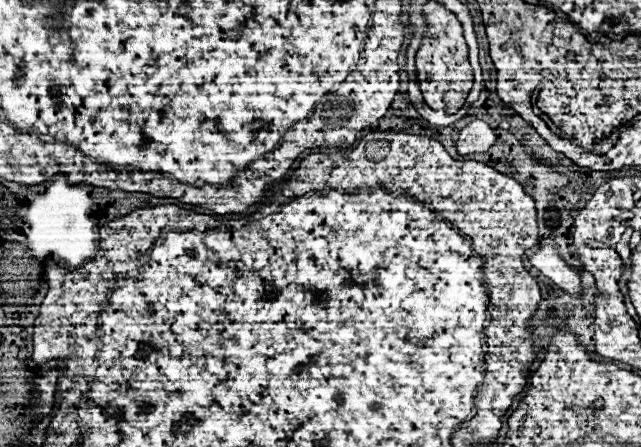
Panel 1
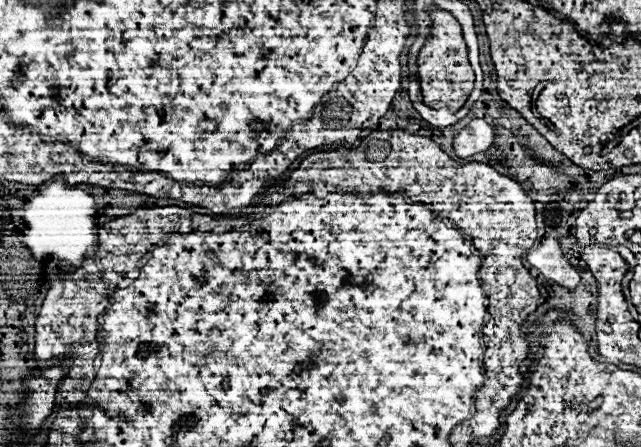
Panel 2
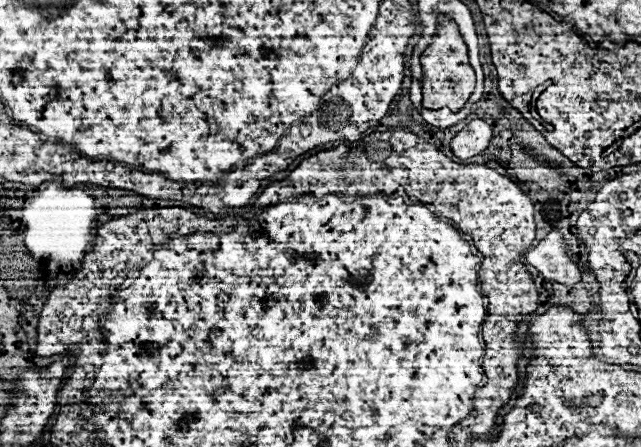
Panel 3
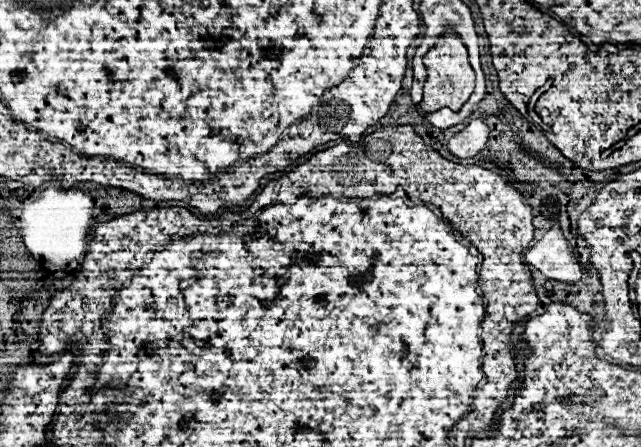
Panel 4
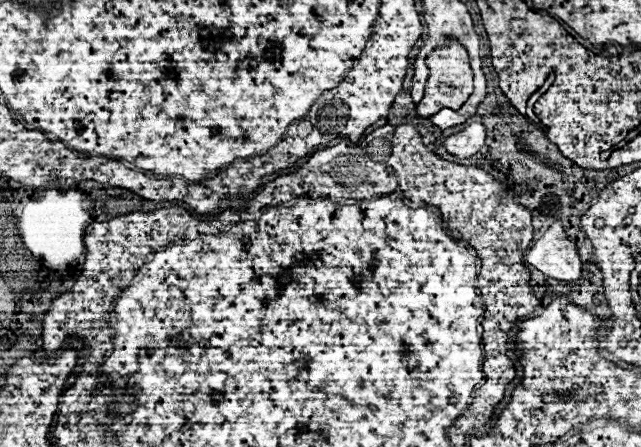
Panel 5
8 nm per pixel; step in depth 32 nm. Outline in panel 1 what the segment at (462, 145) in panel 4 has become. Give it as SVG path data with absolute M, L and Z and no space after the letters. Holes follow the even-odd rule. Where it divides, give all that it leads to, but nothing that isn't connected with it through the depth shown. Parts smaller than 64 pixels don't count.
M472 120L466 128L460 130L456 140L456 150L460 156L486 152L496 142L494 130L484 120Z

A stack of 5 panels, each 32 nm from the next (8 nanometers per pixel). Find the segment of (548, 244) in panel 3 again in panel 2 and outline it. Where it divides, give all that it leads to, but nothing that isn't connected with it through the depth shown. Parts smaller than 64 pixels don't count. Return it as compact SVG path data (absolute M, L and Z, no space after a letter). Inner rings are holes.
M556 232L546 236L540 242L540 246L536 250L532 250L526 258L546 278L558 282L560 286L564 286L568 290L574 290L578 286L578 282L580 282L580 272L564 256L564 252L560 248L560 236Z

